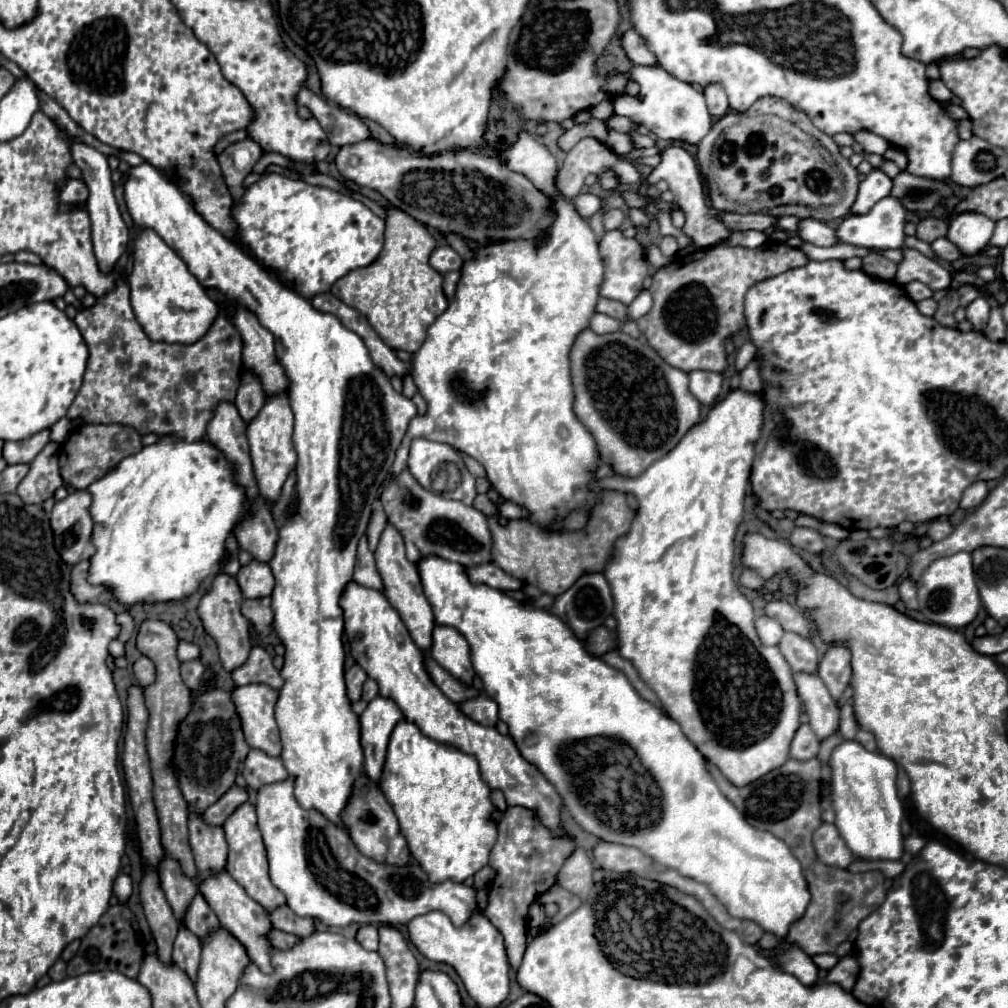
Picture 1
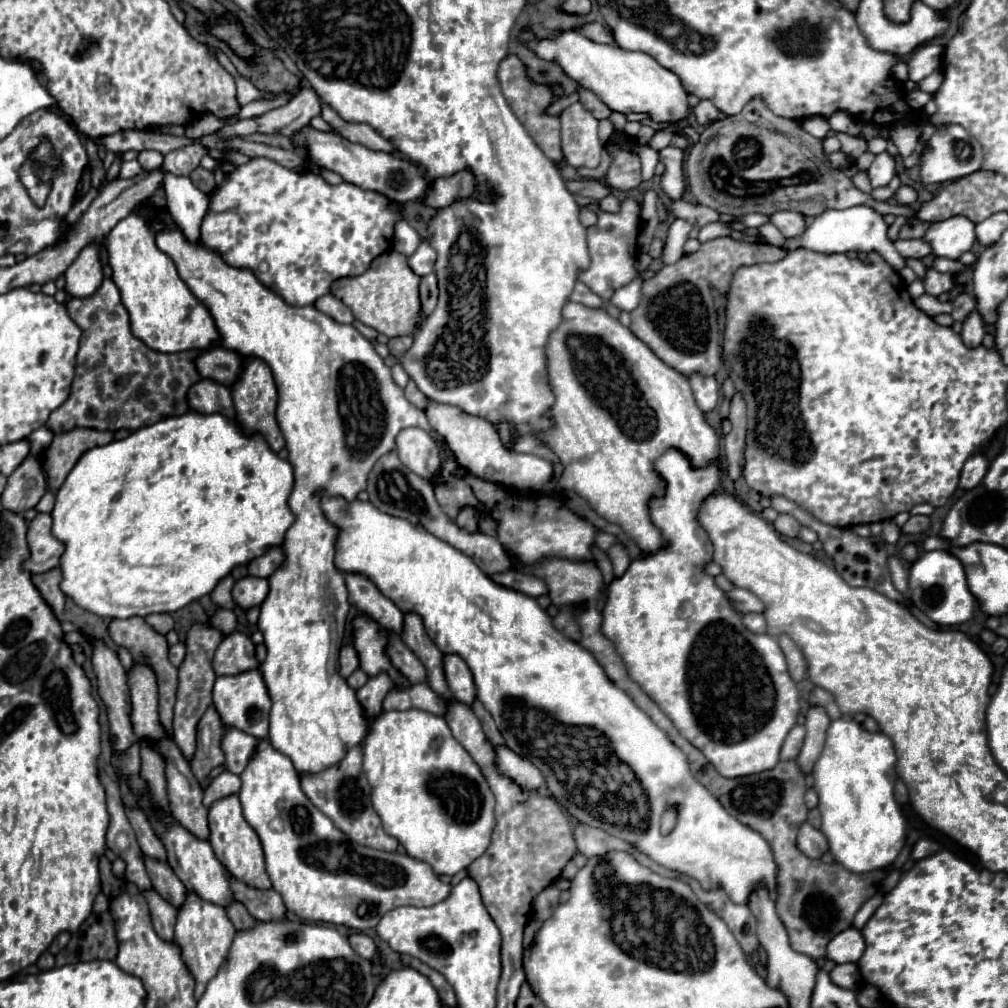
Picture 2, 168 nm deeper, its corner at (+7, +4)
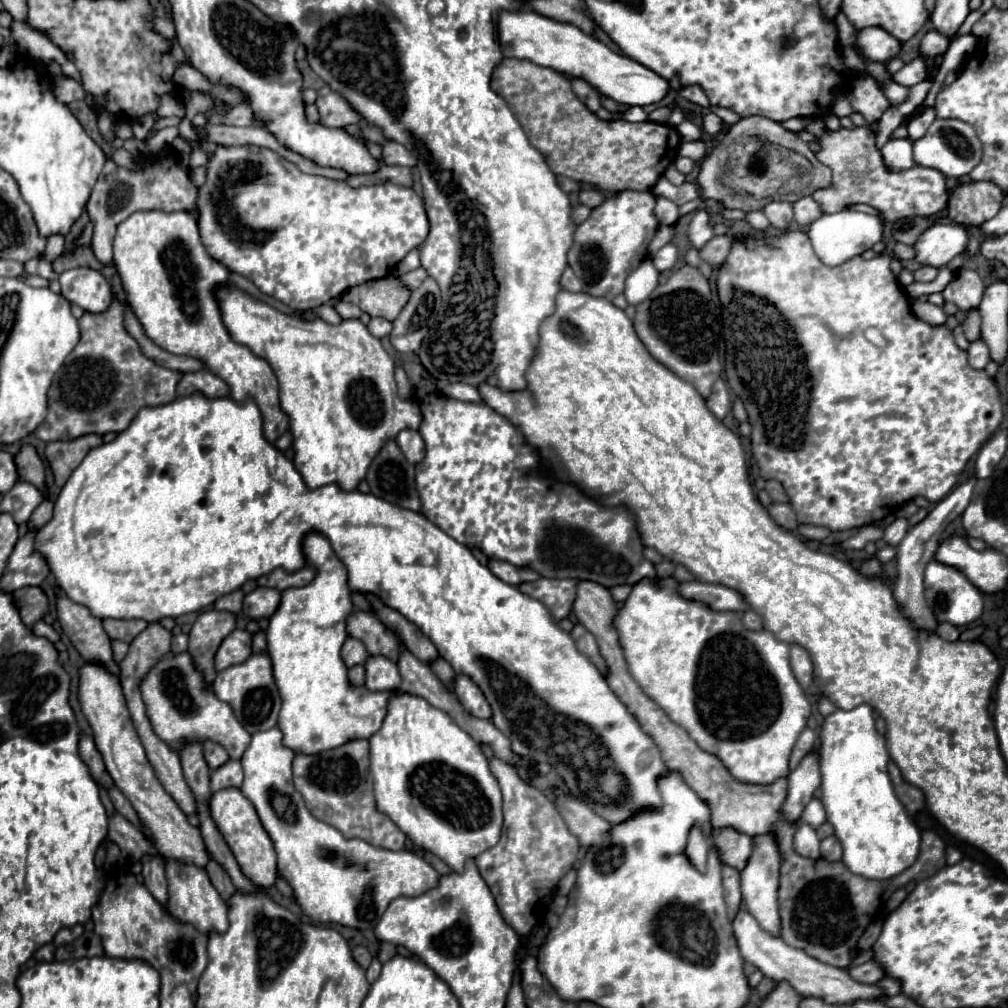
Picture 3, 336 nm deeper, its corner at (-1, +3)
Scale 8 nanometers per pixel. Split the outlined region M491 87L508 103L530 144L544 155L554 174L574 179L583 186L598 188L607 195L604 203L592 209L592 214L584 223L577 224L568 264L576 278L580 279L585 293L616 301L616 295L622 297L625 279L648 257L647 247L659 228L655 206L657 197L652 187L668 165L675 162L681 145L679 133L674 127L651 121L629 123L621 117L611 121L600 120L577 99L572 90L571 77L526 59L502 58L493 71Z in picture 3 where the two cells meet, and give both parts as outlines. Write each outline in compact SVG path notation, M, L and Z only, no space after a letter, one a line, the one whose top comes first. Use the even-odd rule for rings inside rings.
M502 58L493 71L491 87L508 103L530 144L544 155L554 174L574 179L583 186L598 188L605 195L615 195L626 190L652 190L668 165L677 158L681 137L676 128L651 121L629 123L621 117L611 121L600 120L577 99L572 90L571 77L549 67L535 65L526 59Z
M622 191L615 195L607 195L604 203L592 209L592 214L582 224L577 224L573 236L572 248L568 253L568 264L574 271L576 278L580 279L585 293L594 297L616 301L614 297L622 297L625 279L643 262L647 255L647 247L652 241L658 226L656 216L656 196L649 191Z

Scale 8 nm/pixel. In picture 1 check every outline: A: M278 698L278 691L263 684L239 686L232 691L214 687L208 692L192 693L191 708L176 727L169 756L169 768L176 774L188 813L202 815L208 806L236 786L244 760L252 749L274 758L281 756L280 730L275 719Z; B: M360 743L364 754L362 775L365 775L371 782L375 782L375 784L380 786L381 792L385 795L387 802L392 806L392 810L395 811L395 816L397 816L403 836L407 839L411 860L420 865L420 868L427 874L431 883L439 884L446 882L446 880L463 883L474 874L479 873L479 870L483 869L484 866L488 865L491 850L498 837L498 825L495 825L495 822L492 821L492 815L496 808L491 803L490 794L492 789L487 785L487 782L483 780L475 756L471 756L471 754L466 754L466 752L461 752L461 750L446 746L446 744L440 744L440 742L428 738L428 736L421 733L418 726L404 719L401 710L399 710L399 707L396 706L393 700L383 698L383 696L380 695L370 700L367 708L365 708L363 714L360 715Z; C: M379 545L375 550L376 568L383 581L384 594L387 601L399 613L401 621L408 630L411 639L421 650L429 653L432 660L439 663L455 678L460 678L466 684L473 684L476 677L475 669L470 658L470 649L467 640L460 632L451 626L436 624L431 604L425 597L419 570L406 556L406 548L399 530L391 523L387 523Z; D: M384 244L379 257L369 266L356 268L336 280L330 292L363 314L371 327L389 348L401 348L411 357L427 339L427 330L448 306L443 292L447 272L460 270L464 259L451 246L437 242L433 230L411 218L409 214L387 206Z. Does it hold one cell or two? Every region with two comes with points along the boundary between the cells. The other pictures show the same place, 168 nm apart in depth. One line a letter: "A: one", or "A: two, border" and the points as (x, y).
A: two, border (232, 691), (234, 706), (241, 719), (245, 741), (252, 748)
B: two, border (404, 719), (390, 733), (378, 784)
C: two, border (435, 623), (432, 627), (431, 643), (427, 652)
D: two, border (439, 243), (430, 255), (429, 262), (444, 274)

